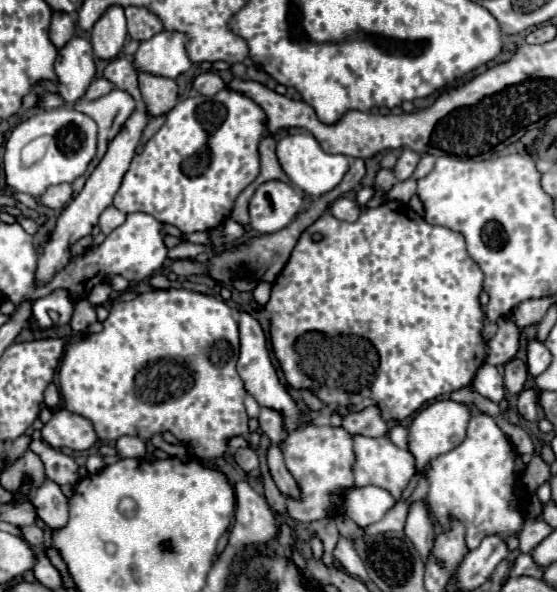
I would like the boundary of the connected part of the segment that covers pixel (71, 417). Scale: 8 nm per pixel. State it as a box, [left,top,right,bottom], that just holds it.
[41,408,97,450]

